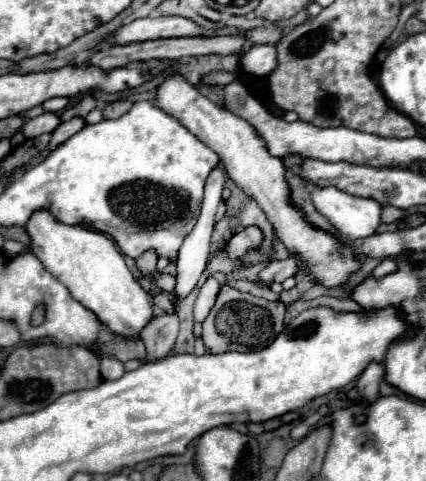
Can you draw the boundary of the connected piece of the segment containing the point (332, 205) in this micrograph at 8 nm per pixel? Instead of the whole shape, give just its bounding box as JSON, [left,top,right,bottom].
[306,184,382,238]

